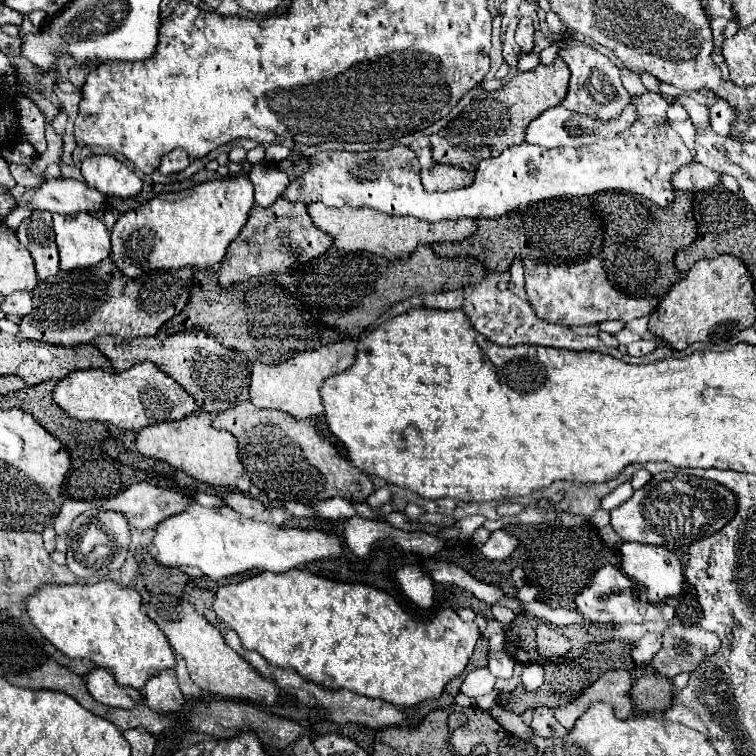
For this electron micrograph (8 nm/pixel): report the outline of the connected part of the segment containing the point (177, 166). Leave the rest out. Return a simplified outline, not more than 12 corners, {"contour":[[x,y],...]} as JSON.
{"contour":[[174,149],[162,157],[160,173],[178,173],[190,163],[188,153]]}

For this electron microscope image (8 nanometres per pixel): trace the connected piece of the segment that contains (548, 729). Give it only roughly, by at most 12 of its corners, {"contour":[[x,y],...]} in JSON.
{"contour":[[536,707],[530,723],[538,737],[564,737],[568,731],[552,709]]}

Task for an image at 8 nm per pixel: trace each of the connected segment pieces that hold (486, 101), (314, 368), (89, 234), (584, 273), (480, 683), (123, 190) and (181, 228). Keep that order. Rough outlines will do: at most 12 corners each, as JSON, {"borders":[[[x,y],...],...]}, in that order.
{"borders":[[[552,65],[482,91],[430,137],[434,161],[474,171],[524,143],[564,101]],[[357,339],[254,363],[250,401],[296,419],[324,411],[322,383],[356,359]],[[90,213],[54,215],[60,269],[110,255],[110,231]],[[602,257],[524,259],[536,317],[564,327],[628,323],[658,297],[616,289]],[[488,667],[468,673],[460,691],[480,697],[492,691],[496,677]],[[112,155],[86,157],[90,187],[114,197],[134,197],[140,177]],[[244,175],[158,195],[118,217],[128,277],[220,267],[246,225]]]}

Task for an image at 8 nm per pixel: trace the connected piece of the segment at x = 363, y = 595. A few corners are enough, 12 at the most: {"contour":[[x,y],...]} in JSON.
{"contour":[[308,569],[216,591],[246,649],[398,707],[480,637]]}

